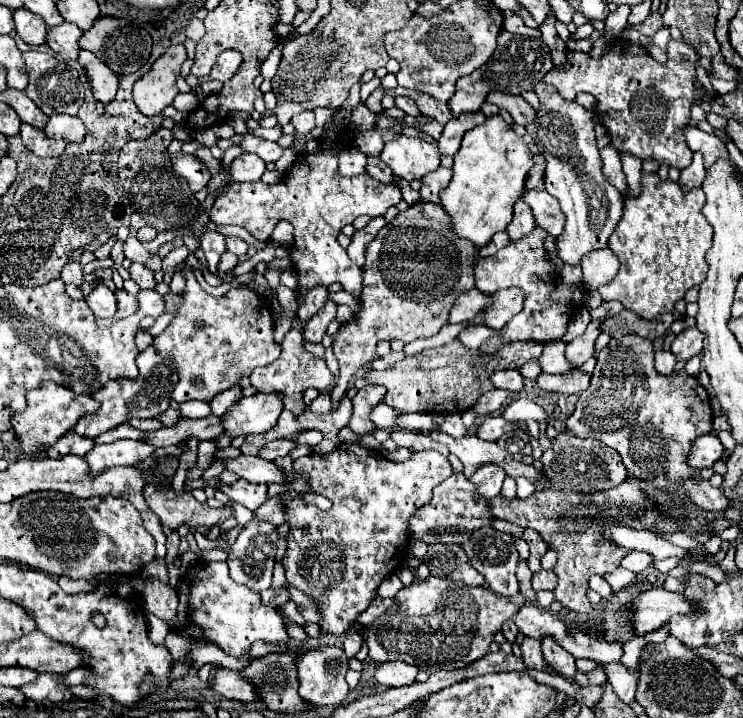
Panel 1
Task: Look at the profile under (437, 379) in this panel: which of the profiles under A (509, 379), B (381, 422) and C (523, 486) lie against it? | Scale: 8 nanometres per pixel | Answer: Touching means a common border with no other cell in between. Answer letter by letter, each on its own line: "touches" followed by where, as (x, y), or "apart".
A: touches (496, 370)
B: touches (392, 407)
C: apart

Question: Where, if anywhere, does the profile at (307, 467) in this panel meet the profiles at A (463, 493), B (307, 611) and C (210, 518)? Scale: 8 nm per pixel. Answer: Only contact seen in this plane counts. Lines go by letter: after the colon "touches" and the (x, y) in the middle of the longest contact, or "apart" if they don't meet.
A: touches (424, 504)
B: touches (309, 598)
C: apart

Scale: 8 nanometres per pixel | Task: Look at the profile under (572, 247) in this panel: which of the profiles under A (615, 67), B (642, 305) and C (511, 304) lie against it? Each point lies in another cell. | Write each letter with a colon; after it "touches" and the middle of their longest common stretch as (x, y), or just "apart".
A: touches (557, 91)
B: touches (617, 221)
C: apart

